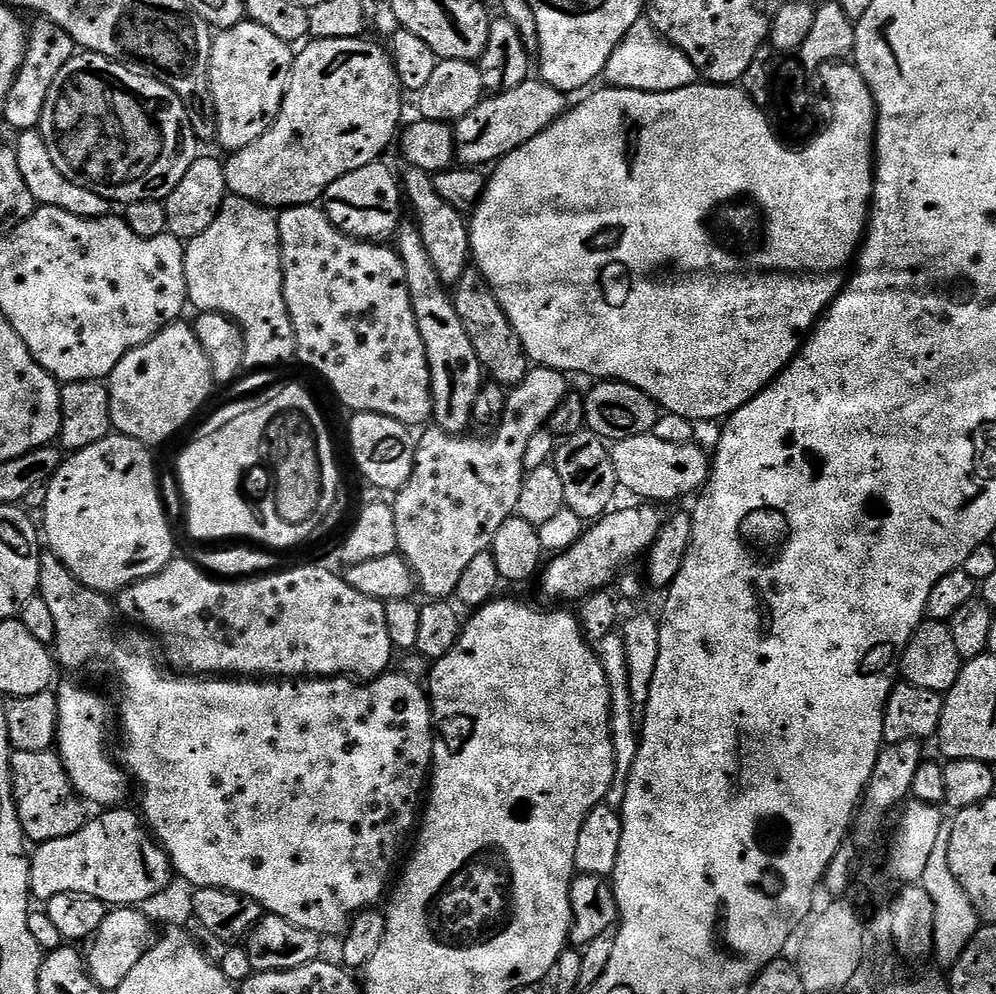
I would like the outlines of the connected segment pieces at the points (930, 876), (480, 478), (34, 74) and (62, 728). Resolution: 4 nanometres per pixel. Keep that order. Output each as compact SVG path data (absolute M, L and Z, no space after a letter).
M950 820L944 821L937 833L937 839L925 865L924 873L919 882L926 890L930 902L934 904L934 934L932 938L932 954L937 962L950 968L960 960L961 954L968 948L968 944L980 929L980 919L967 898L962 886L958 885L953 872L949 868L950 832L953 824Z
M539 366L529 367L525 376L520 380L520 383L515 385L507 393L506 399L502 404L502 411L499 413L498 421L500 425L496 428L496 433L493 436L472 436L473 434L453 434L444 432L441 428L428 426L423 429L424 432L415 441L414 447L414 466L408 481L395 493L394 499L391 501L392 513L394 514L394 530L396 531L396 547L399 555L403 556L404 560L412 570L415 583L418 588L425 592L425 597L428 598L448 598L453 595L458 586L458 582L462 579L462 574L466 570L466 566L470 566L473 558L478 558L478 554L489 551L492 547L492 539L494 534L498 534L498 526L502 526L502 522L506 522L515 513L518 506L518 494L522 494L522 482L526 475L524 470L524 459L526 458L526 446L530 442L530 438L534 434L538 434L547 425L548 419L554 414L554 410L558 410L558 406L564 397L569 395L568 388L569 377L565 373L554 370L553 368L542 368Z
M40 18L37 21L33 28L31 25L30 31L27 33L24 61L16 71L16 80L13 81L12 88L6 94L5 106L2 109L5 122L10 127L16 128L17 133L39 129L42 110L46 106L46 98L50 94L50 86L54 82L54 78L58 78L58 70L62 70L62 66L66 66L66 62L70 62L70 58L75 56L78 51L78 45L70 38L70 34L66 34L66 30L62 30L57 24L51 24L46 18Z
M64 684L55 689L56 697L56 738L55 751L60 751L59 763L68 771L77 796L89 805L97 804L97 809L111 810L125 803L130 780L121 765L108 757L104 749L104 728L100 725L100 711L104 704L92 692L79 688L76 684Z

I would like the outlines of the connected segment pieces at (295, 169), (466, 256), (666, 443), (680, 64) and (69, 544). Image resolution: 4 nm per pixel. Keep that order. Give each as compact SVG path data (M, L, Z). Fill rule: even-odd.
M355 36L354 38L330 38L329 40L313 39L305 43L304 49L295 53L292 62L292 72L288 75L288 89L284 91L284 101L280 107L280 112L276 119L272 121L272 127L267 132L263 132L254 143L245 148L235 149L231 153L229 160L223 161L224 174L226 176L226 186L232 196L240 196L244 200L249 200L255 204L263 204L269 210L283 210L286 208L296 208L299 204L315 205L324 195L324 191L329 188L342 174L350 174L354 170L362 170L362 166L377 163L380 156L388 148L388 143L395 141L398 136L400 124L400 96L402 89L400 80L396 77L396 71L392 65L391 55L383 47L371 44L368 38Z
M411 166L404 168L404 176L402 172L402 196L405 201L412 203L412 216L417 228L422 234L422 242L426 246L426 254L430 254L430 262L434 264L434 270L438 270L438 278L446 286L455 286L462 274L466 271L470 264L470 249L468 247L468 220L465 213L454 209L448 202L438 194L432 182L433 173L426 170L413 168Z
M657 434L635 436L625 440L617 440L611 445L612 465L616 475L617 485L628 492L633 492L644 502L660 502L656 500L680 500L683 496L699 493L708 482L710 471L710 456L696 444L675 444L672 440L663 440Z
M641 22L635 24L610 54L604 67L603 79L614 88L629 88L643 92L669 92L679 88L688 88L697 83L696 67L682 54L680 49L668 43L652 29L651 24Z
M110 434L71 453L46 485L48 492L42 509L43 539L46 544L48 539L52 547L49 548L51 555L58 557L85 588L101 594L116 594L131 584L158 574L174 559L175 552L172 551L176 544L172 541L172 528L168 525L168 516L160 501L156 468L148 452L151 451L147 444L132 440L129 436Z

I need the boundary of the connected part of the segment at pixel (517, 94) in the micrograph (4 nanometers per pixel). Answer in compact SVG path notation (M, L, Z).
M529 78L505 92L489 95L481 100L478 106L474 106L474 110L470 110L470 114L455 121L455 159L464 166L495 165L496 161L501 160L506 154L510 154L518 146L525 144L527 140L538 135L558 117L564 115L569 104L569 97L565 93L559 92L557 88L539 78Z

